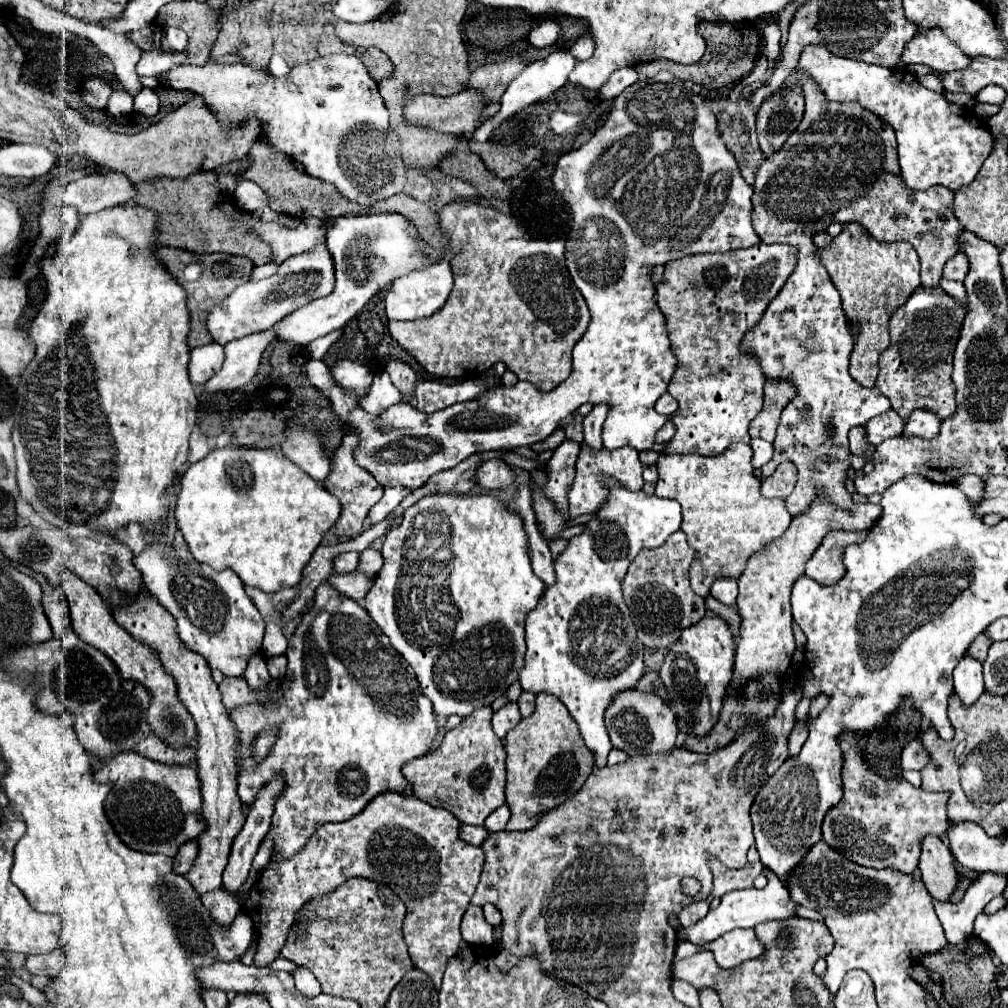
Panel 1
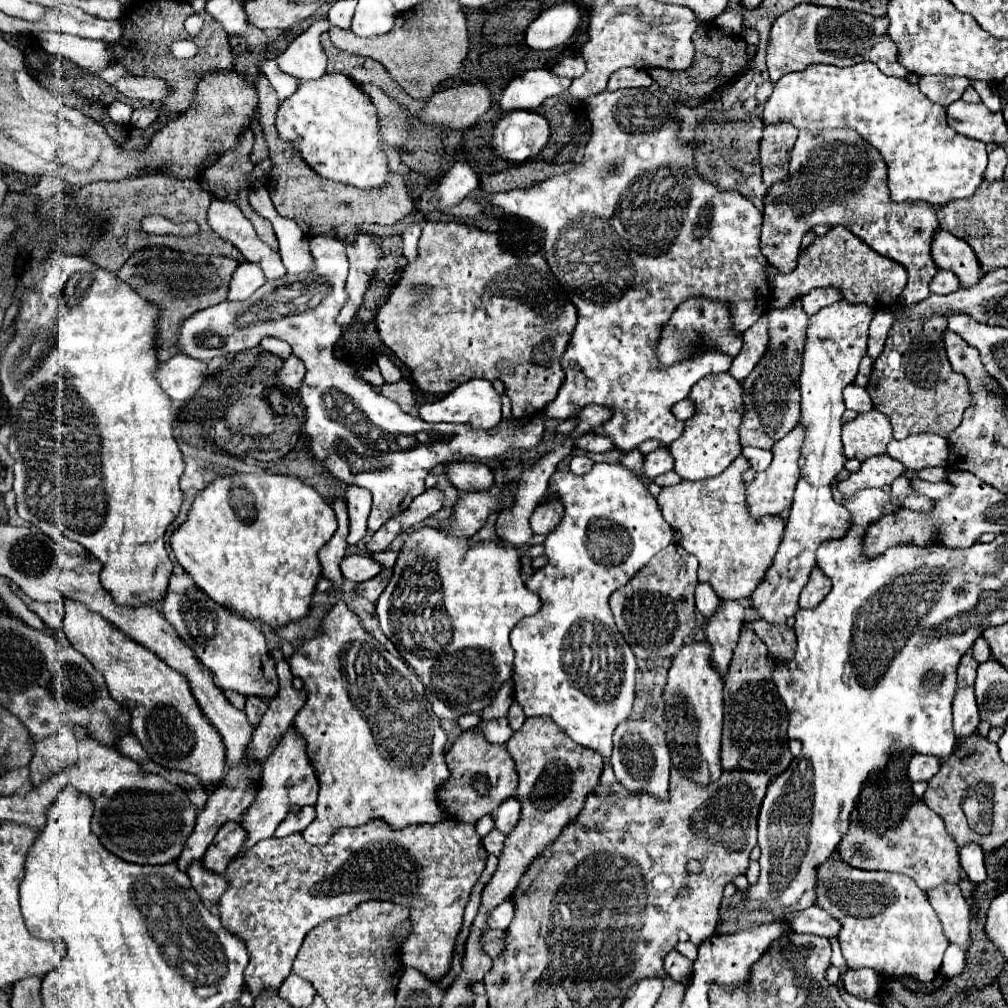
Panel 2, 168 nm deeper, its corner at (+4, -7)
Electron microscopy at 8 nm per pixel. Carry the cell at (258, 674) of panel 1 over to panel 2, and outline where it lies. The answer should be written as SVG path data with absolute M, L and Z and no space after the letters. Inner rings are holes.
M250 695L246 697L246 715L248 715L248 721L256 727L256 723L260 723L264 711L268 709L268 703L262 699L262 697L256 697L256 695Z

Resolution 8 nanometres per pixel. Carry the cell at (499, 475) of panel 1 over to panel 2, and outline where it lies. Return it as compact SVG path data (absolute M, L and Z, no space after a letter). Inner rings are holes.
M452 463L446 467L446 473L458 491L486 491L494 485L494 471L482 463Z

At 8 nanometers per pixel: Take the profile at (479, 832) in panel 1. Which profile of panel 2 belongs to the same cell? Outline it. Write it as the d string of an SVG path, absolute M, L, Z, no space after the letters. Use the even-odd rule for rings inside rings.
M492 831L492 833L488 833L486 837L482 837L482 845L484 845L484 849L486 849L488 853L500 857L502 847L504 847L504 837L506 837L506 835L500 835L500 831Z

